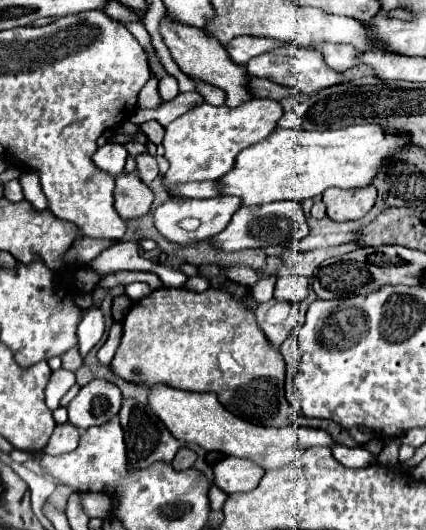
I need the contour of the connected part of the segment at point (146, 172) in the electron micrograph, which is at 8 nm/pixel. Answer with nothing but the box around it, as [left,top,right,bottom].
[135,153,159,185]

